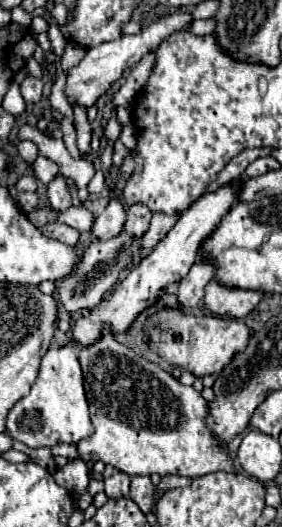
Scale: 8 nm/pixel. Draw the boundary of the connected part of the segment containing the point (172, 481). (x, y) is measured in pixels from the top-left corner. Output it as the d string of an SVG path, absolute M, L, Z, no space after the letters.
M167 475L162 477L158 486L155 487L155 499L156 501L166 492L168 489L177 487L185 487L190 485L191 478Z

